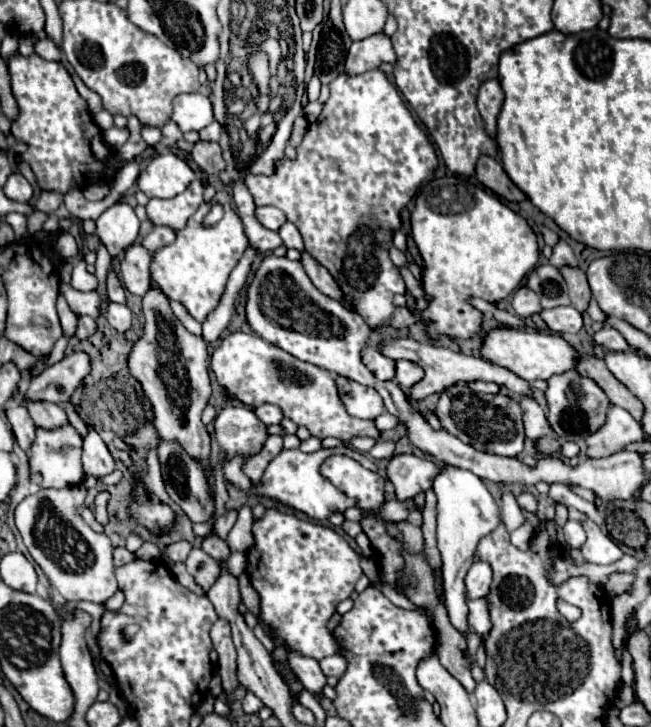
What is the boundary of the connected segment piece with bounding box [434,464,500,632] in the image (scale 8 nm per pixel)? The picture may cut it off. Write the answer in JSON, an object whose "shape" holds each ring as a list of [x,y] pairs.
{"shape":[[[438,464],[438,466],[442,468],[442,472],[438,472],[438,476],[434,478],[434,492],[438,498],[438,550],[444,562],[442,574],[444,574],[444,590],[446,590],[446,610],[454,628],[466,632],[468,606],[464,592],[464,576],[472,564],[474,548],[478,540],[498,526],[500,508],[478,476],[466,472],[464,468],[450,468],[450,464]]]}

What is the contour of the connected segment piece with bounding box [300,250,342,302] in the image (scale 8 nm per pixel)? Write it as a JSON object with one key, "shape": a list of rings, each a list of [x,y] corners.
{"shape":[[[304,250],[300,262],[302,262],[308,278],[314,282],[314,286],[316,286],[322,294],[332,296],[332,298],[336,298],[336,300],[342,302],[342,292],[340,292],[336,280],[330,276],[330,272],[328,272],[322,264],[318,264],[318,260],[314,260],[314,256],[310,256],[310,252]]]}

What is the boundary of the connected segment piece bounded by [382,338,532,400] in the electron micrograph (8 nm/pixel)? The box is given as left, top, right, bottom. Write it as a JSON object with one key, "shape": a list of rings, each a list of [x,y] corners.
{"shape":[[[404,338],[404,340],[392,340],[392,342],[382,342],[382,348],[384,350],[396,350],[396,358],[398,360],[412,360],[416,364],[422,364],[422,368],[426,370],[426,376],[422,382],[418,382],[416,388],[410,388],[410,394],[408,398],[410,400],[422,400],[434,392],[444,392],[446,388],[454,386],[456,382],[472,382],[472,380],[484,380],[484,382],[494,382],[498,386],[504,386],[508,388],[512,394],[516,394],[518,398],[522,396],[532,396],[532,386],[530,382],[522,380],[520,376],[514,376],[514,372],[506,370],[506,368],[498,368],[496,364],[490,364],[488,360],[484,358],[474,358],[474,356],[466,356],[466,354],[460,354],[460,352],[452,352],[448,348],[440,348],[440,346],[434,346],[434,344],[420,344],[420,342],[414,342],[410,338]]]}

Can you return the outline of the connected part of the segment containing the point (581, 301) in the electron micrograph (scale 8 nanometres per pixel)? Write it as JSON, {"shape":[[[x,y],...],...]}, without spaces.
{"shape":[[[562,266],[560,272],[562,272],[562,278],[568,284],[572,306],[576,310],[584,312],[588,308],[588,302],[590,302],[590,296],[592,296],[588,280],[586,280],[586,274],[578,266]]]}

